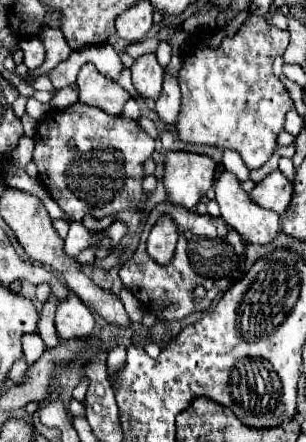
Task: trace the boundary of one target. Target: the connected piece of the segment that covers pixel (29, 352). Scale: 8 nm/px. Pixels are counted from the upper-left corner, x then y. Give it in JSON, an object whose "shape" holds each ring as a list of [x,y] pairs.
{"shape":[[[25,334],[21,342],[23,342],[23,354],[27,358],[27,364],[31,366],[45,352],[45,344],[41,342],[39,334]]]}

